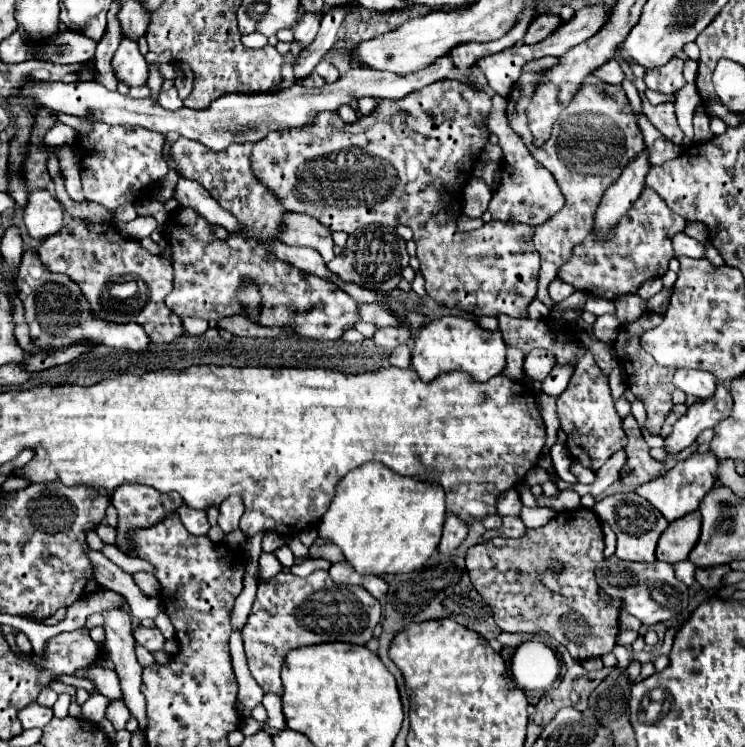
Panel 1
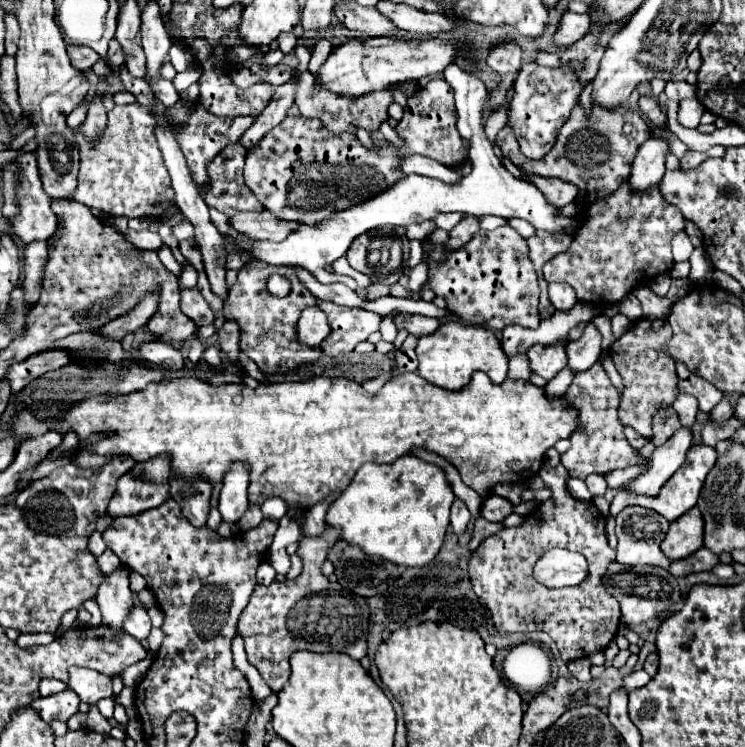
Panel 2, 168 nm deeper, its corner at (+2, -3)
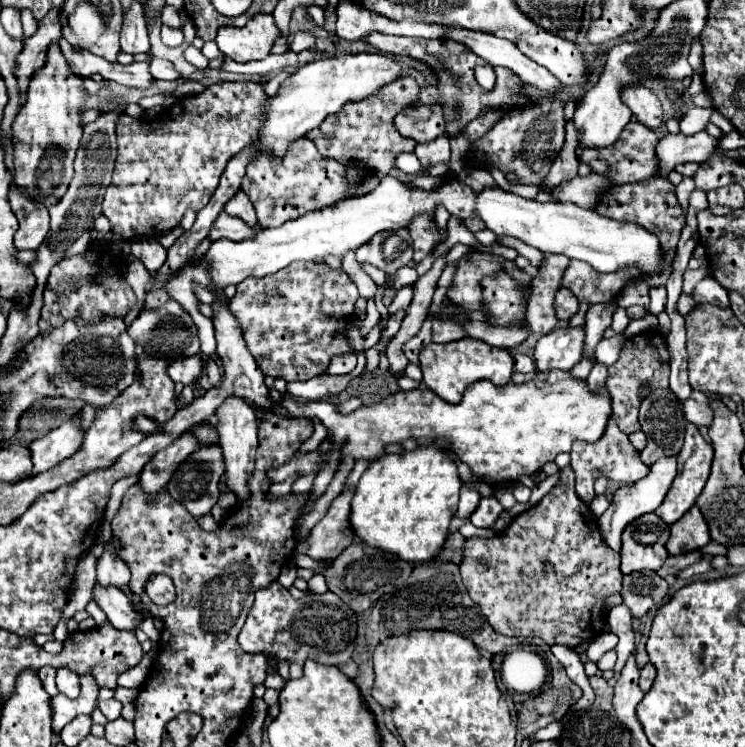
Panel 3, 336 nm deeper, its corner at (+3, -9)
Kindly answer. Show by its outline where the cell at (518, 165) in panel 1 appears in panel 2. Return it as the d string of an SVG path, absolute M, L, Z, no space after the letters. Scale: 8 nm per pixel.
M522 171L522 179L526 179L528 183L534 183L552 205L558 205L558 209L572 203L574 197L578 195L578 189L574 185L560 179L538 177L536 173L526 173L526 171Z

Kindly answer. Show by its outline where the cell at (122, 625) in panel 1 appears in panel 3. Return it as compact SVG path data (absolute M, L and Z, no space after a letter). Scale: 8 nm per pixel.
M111 537L105 545L105 551L97 559L97 583L99 585L113 585L113 587L127 587L129 585L129 567L127 563L117 555L117 539Z

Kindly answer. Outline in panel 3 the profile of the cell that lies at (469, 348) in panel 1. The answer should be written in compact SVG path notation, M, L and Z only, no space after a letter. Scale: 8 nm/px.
M459 339L451 343L429 343L419 353L419 365L423 369L423 383L447 403L459 403L467 385L487 379L495 385L507 385L513 375L513 357L507 349L491 347L479 339Z

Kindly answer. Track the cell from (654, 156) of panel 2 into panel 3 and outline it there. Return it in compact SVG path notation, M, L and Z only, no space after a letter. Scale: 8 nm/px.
M699 131L695 135L665 135L657 145L657 157L661 161L659 165L659 177L669 175L669 171L675 169L679 163L703 163L707 161L715 151L719 149L719 139L711 137L707 131Z

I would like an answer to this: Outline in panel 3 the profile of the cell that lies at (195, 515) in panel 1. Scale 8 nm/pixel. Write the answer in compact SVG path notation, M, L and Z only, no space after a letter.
M201 447L193 451L173 473L171 481L167 483L167 491L173 499L177 499L195 519L207 515L211 507L219 499L219 479L225 473L225 459L221 455L221 447Z

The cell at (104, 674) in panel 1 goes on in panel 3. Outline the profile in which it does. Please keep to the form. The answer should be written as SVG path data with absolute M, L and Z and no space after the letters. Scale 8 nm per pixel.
M59 669L57 671L57 689L67 697L77 697L79 695L79 675L69 669Z

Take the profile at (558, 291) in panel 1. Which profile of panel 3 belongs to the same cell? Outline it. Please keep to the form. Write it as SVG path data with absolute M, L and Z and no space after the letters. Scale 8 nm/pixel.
M559 289L555 295L555 311L561 321L569 321L577 313L577 297L569 289Z

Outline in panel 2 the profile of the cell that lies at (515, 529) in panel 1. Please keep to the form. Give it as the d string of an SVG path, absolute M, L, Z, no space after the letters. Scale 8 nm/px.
M478 517L474 523L472 539L470 539L470 551L474 551L486 537L490 537L492 533L498 533L500 529L504 529L502 523L488 523L484 517Z

